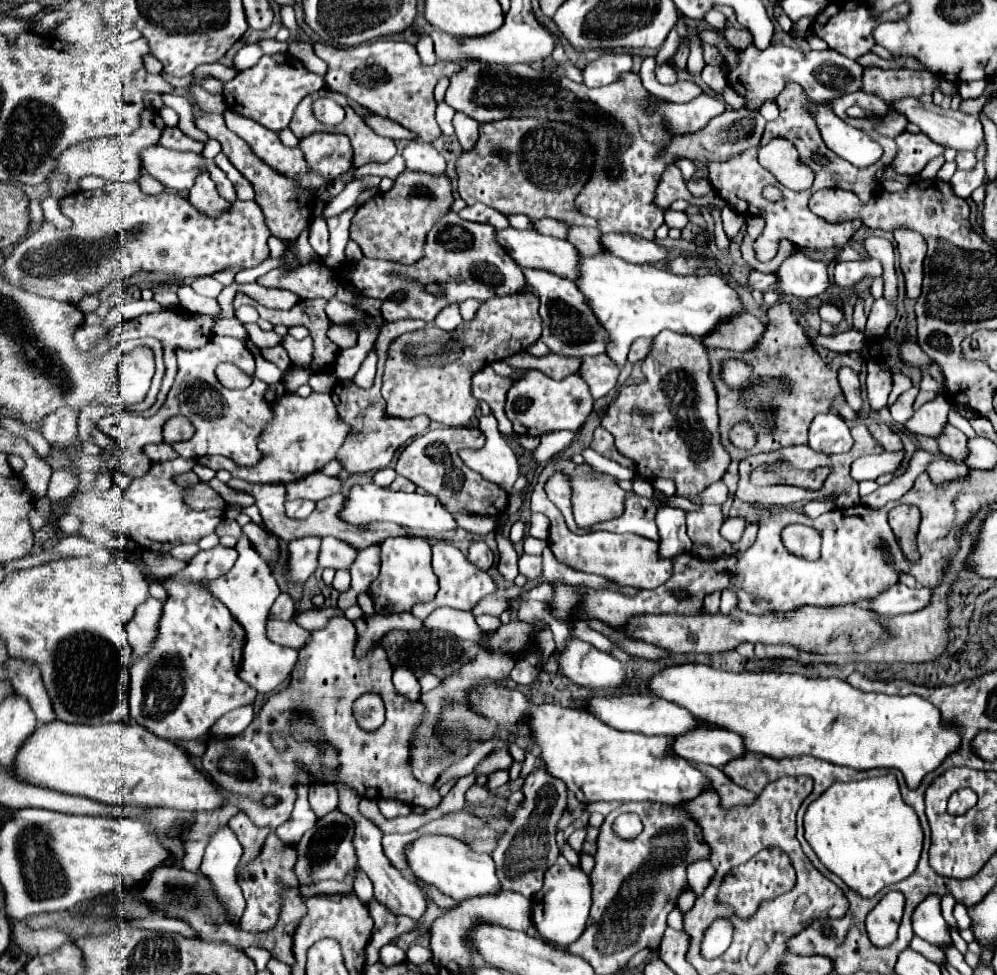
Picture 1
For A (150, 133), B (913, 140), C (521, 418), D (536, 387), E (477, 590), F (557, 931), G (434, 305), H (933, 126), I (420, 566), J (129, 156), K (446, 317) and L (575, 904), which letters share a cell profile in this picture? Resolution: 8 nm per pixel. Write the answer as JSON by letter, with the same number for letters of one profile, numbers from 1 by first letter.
{"A":1,"B":2,"C":3,"D":3,"E":4,"F":5,"G":6,"H":7,"I":8,"J":1,"K":9,"L":5}

